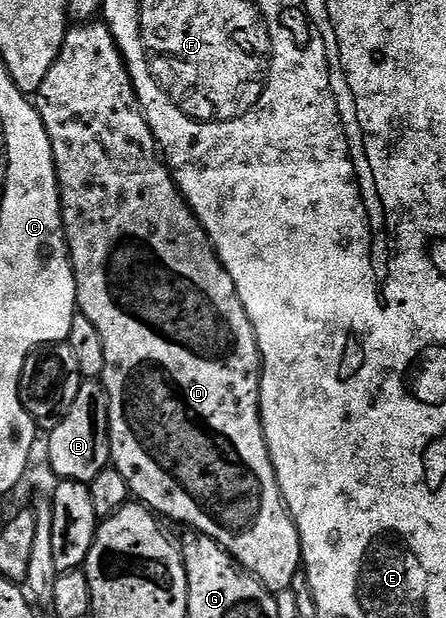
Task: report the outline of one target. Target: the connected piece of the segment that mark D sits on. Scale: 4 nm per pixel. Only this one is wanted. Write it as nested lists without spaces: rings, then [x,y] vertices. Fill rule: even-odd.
[[[82,22],[67,31],[66,41],[62,43],[60,54],[56,58],[56,62],[52,62],[52,70],[48,70],[47,76],[44,77],[44,82],[40,82],[40,90],[36,94],[36,107],[39,118],[44,122],[44,130],[50,139],[52,154],[54,155],[54,169],[58,175],[58,186],[62,197],[62,231],[66,234],[66,246],[70,254],[70,265],[74,271],[74,282],[76,294],[78,295],[76,308],[81,315],[88,318],[88,322],[92,322],[92,326],[96,326],[96,330],[100,332],[100,342],[104,342],[104,364],[100,383],[102,391],[106,393],[108,422],[110,423],[110,459],[113,467],[118,469],[118,473],[124,478],[124,482],[129,486],[131,493],[141,503],[145,504],[147,508],[157,513],[159,517],[165,518],[165,516],[171,516],[172,519],[186,524],[182,526],[185,526],[187,529],[212,538],[229,556],[234,557],[242,567],[258,577],[258,581],[266,588],[269,588],[271,592],[277,594],[287,591],[291,587],[293,576],[302,568],[302,547],[300,546],[300,534],[296,530],[294,519],[290,517],[290,511],[286,509],[286,503],[282,500],[282,491],[278,485],[278,475],[274,473],[274,467],[270,461],[270,451],[264,438],[262,415],[258,412],[258,377],[262,374],[262,356],[258,353],[256,334],[252,330],[252,322],[248,318],[248,314],[236,294],[234,283],[224,270],[222,263],[218,261],[218,256],[210,246],[210,240],[206,236],[206,231],[202,229],[202,223],[194,217],[193,210],[187,206],[186,199],[182,197],[182,192],[178,189],[178,183],[170,175],[169,167],[167,167],[163,157],[160,155],[158,143],[154,140],[154,135],[150,132],[148,122],[142,113],[142,107],[139,106],[138,99],[134,93],[134,86],[130,83],[130,75],[126,70],[126,61],[122,59],[116,42],[110,37],[110,31],[106,23]]]

